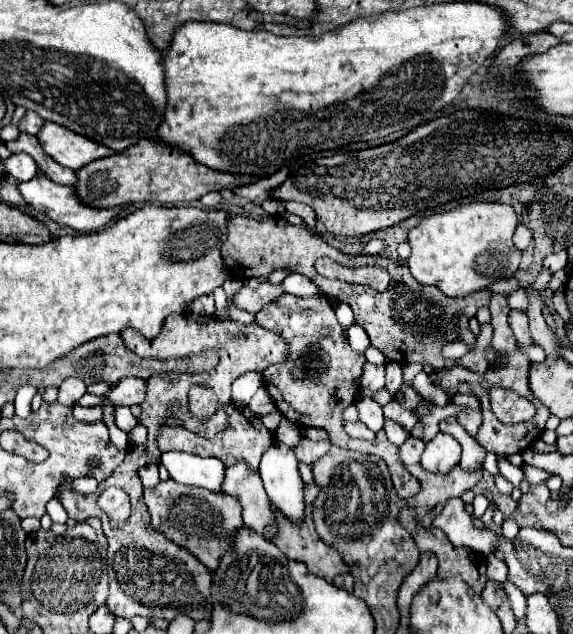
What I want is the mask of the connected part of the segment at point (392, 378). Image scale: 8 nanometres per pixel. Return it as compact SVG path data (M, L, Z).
M388 361L386 364L386 383L385 387L391 392L396 394L403 383L402 365L397 362Z

